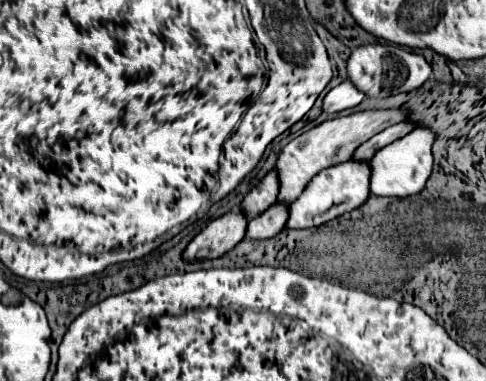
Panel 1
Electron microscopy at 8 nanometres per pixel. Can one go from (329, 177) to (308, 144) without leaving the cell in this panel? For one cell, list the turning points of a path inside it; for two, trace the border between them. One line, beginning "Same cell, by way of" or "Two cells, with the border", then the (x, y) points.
Two cells, with the border (290, 205), (300, 197), (300, 194), (304, 193), (312, 178), (315, 178), (316, 174), (319, 174), (324, 168), (353, 159)

